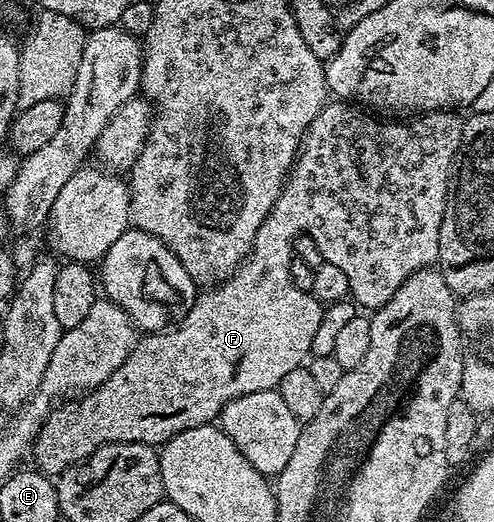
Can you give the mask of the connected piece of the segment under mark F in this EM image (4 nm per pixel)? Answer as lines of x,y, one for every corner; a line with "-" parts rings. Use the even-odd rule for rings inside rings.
327,102
322,107
320,114
316,114
316,118
312,118
312,124
308,126
306,136
302,139
301,149
298,155
294,157
293,166
290,167
290,175
286,177
282,192
276,198
268,218
264,218
264,222
254,239
254,246
250,255
241,261
225,279
210,286
215,286
215,288
210,288
207,292
205,290
199,291
197,298
194,299
192,310
188,310
186,317
173,330
163,330
143,335
138,343
134,345
132,354
128,354
126,361
103,384
99,384
89,394
67,399
50,409
50,413
46,415
46,421
40,426
38,437
35,438
32,449
32,460
34,456
35,462
38,463
35,465
41,471
47,474
60,474
68,467
81,464
96,449
105,444
161,446
178,432
215,423
221,417
222,407
244,394
256,394
257,392
269,392
277,389
278,383
284,378
284,374
290,373
294,368
303,367
304,358
310,356
312,337
316,335
316,330
320,327
324,305
313,292
298,292
294,288
292,274
289,270
292,259
292,245
298,235
310,235
312,241
316,242
316,245
320,248
325,263
340,266
340,271
348,278
353,303
362,310
382,308
396,294
396,290
400,290
400,286
404,286
404,282
408,282
408,278
412,278
412,274
416,274
422,268
437,265
438,251
440,250
440,222
444,218
444,206
450,193
450,174
454,170
454,156
458,153
458,147
460,146
462,125
464,123
463,117
454,110
439,110
415,115
413,118
407,119
410,120
407,124
385,124
382,120
385,119
363,110
353,102

